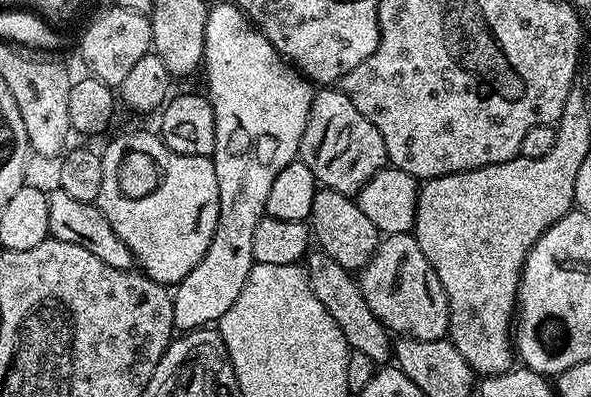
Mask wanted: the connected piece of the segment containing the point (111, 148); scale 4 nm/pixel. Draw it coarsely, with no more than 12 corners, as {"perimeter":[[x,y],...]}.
{"perimeter":[[145,130],[106,144],[96,206],[176,287],[220,200],[212,157]]}

